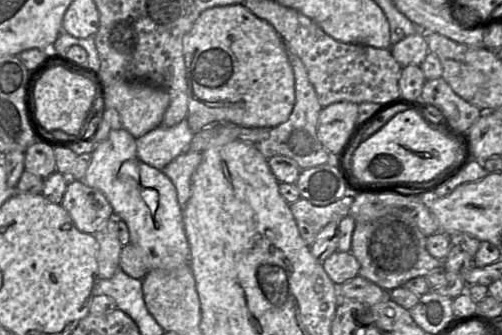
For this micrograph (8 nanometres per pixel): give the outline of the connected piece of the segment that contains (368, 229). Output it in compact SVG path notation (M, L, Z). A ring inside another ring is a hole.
M382 217L367 223L356 223L352 236L351 253L360 264L359 276L375 283L386 291L402 287L408 280L428 275L443 261L433 257L427 250L427 236L414 223L406 223L396 217Z

